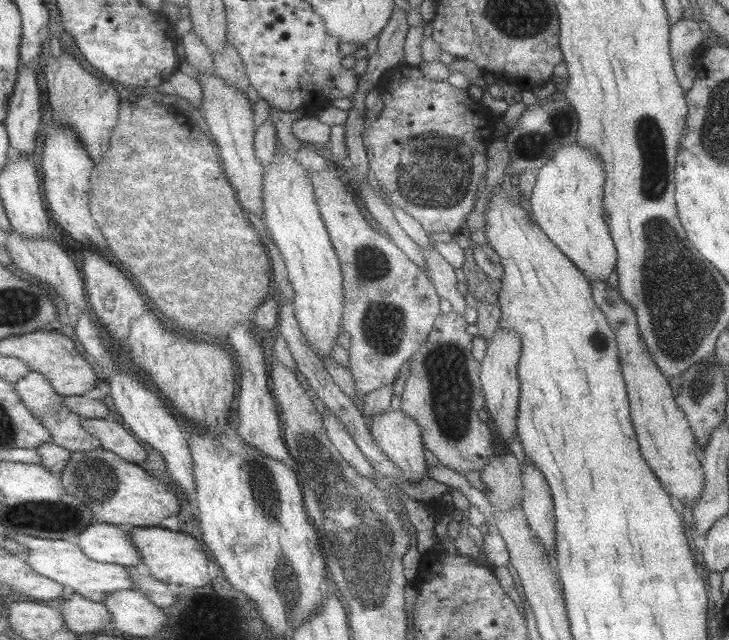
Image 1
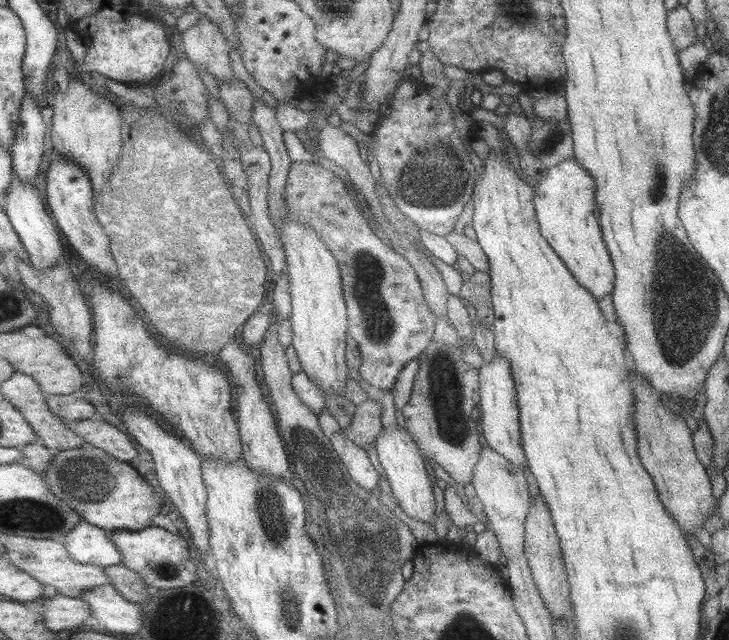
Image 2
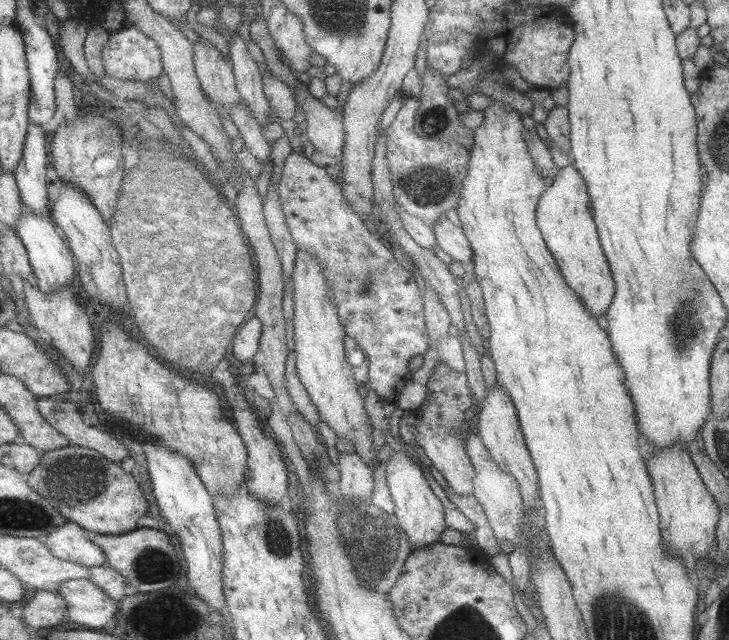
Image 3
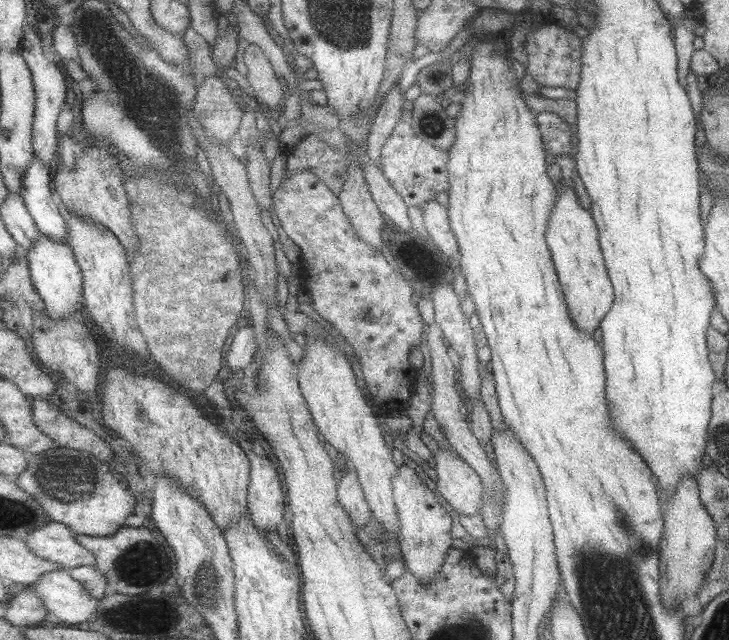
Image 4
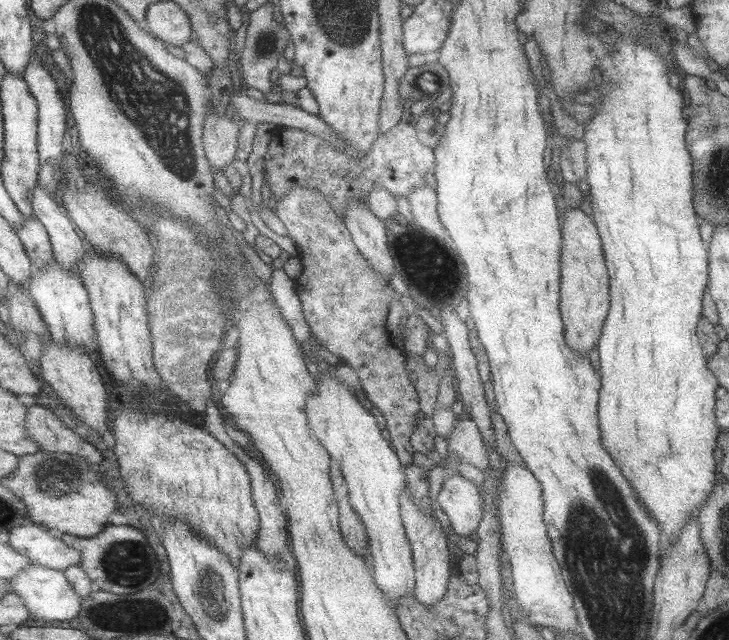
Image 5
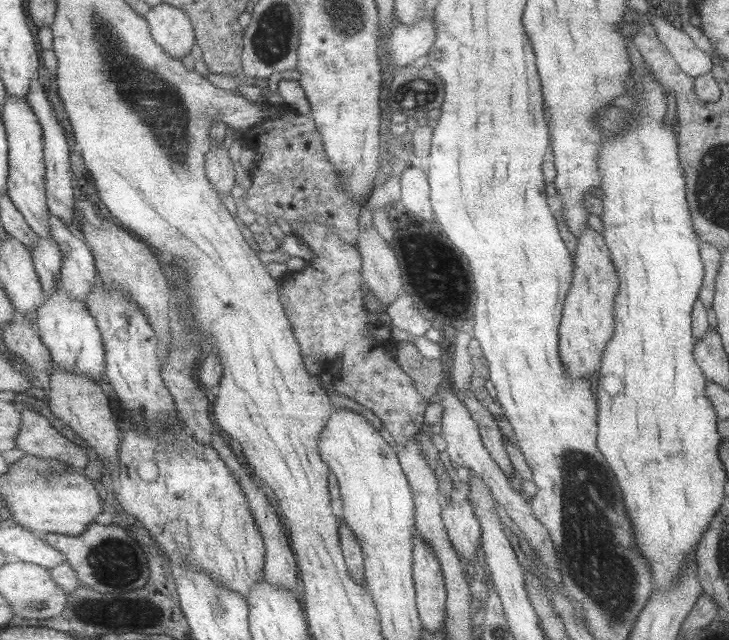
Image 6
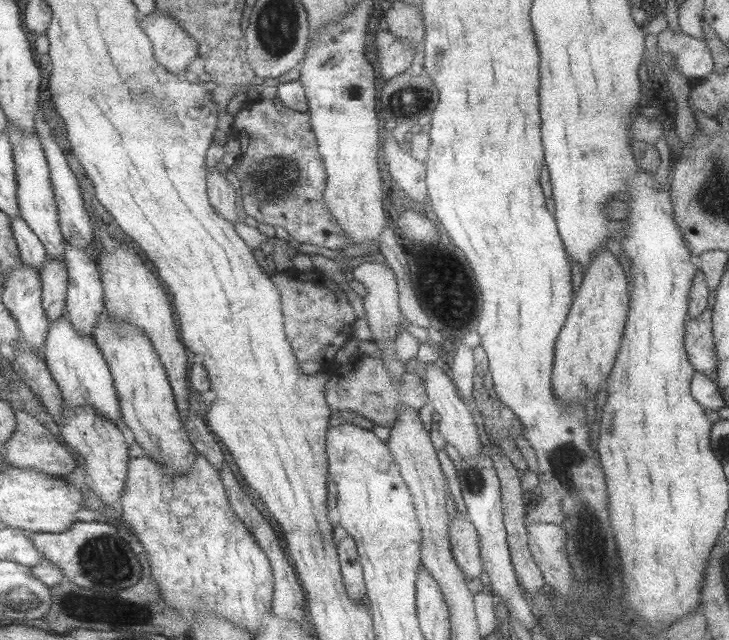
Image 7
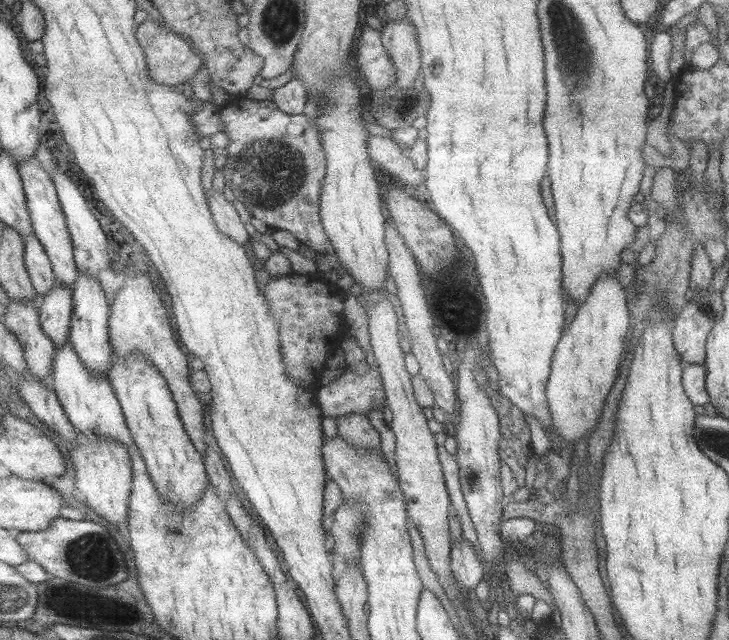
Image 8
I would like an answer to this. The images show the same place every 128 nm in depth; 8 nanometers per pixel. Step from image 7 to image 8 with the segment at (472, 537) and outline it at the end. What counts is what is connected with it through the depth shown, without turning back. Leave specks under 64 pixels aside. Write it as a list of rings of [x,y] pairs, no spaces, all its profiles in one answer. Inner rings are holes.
[[[464,536],[452,545],[452,569],[454,579],[464,584],[464,590],[468,592],[475,590],[476,584],[486,578],[484,564],[476,556],[476,548]]]

